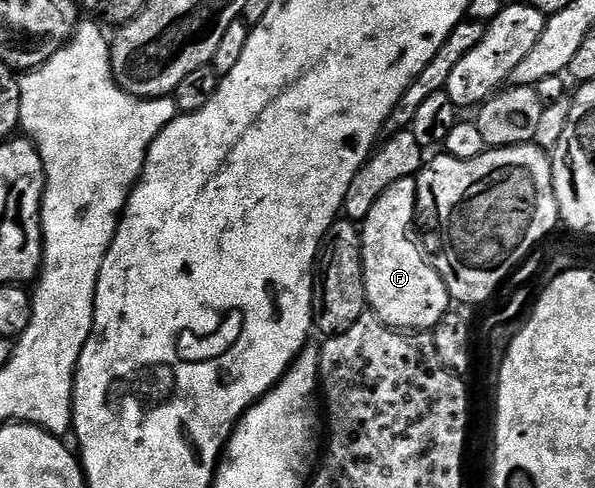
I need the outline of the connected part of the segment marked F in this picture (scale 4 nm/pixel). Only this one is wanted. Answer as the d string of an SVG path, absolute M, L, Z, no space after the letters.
M406 177L377 203L361 222L363 235L363 274L370 312L378 315L391 329L431 331L452 308L451 293L443 282L442 272L423 258L411 228L415 225L415 208L419 205L419 185L415 177Z

